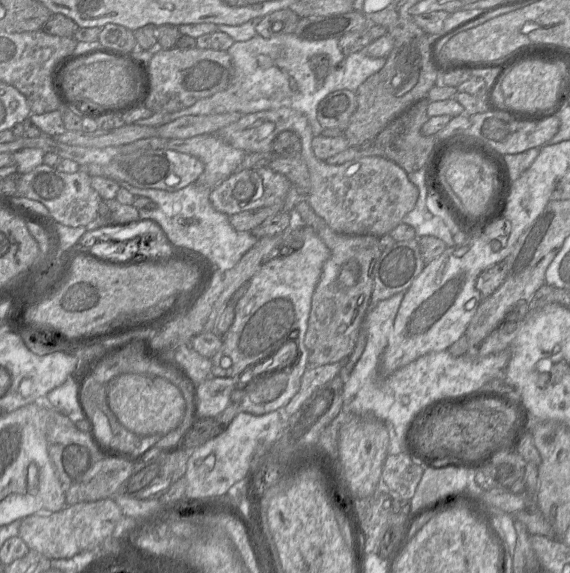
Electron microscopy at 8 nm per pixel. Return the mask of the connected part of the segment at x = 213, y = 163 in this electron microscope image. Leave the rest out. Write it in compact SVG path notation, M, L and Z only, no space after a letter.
M213 134L170 139L166 149L190 154L201 160L204 170L194 183L209 189L215 188L234 173L246 154Z

